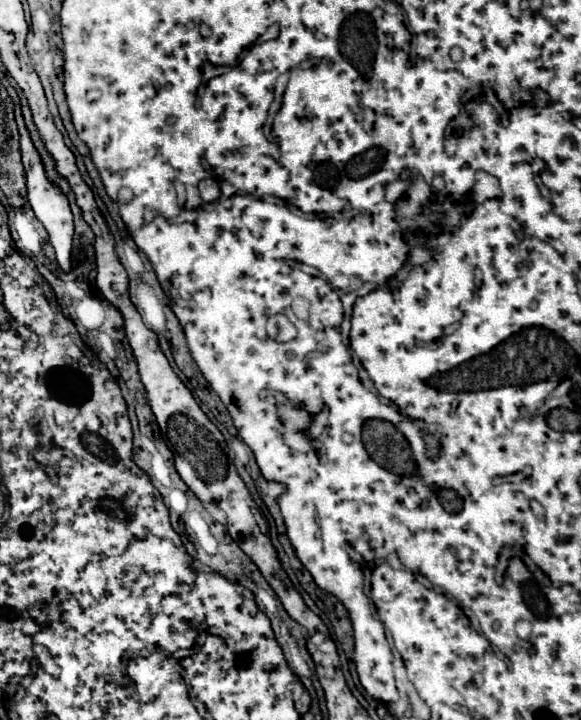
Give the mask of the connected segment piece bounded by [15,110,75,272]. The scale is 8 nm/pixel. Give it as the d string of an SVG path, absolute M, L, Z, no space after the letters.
M17 110L17 126L19 126L19 144L21 144L21 160L23 160L23 166L25 166L25 176L27 176L27 202L31 204L37 220L45 226L47 234L49 234L49 240L55 248L55 254L57 254L57 262L61 266L63 272L71 272L73 270L73 256L71 256L71 250L73 250L73 214L71 214L71 208L69 208L69 202L67 198L57 190L57 186L53 186L47 176L45 176L45 170L43 170L43 164L41 164L41 158L27 134L27 128L25 128L25 122L21 118L21 112Z

